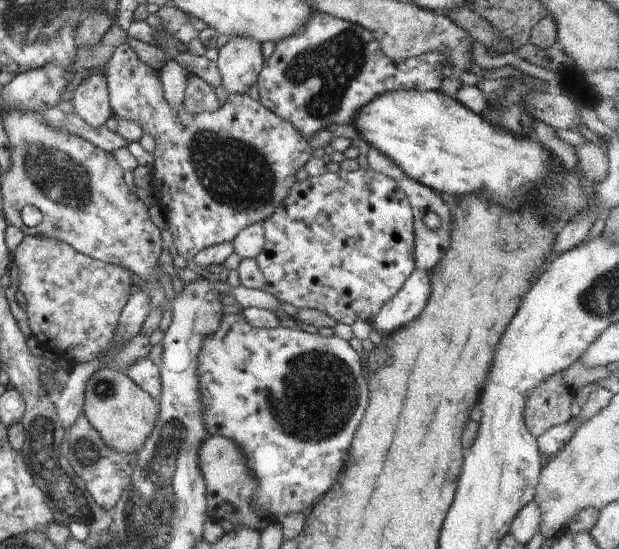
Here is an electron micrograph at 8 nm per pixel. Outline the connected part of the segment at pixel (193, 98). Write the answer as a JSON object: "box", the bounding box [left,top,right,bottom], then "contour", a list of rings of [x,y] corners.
{"box":[183,74,220,115],"contour":[[[192,74],[187,79],[183,95],[183,107],[196,115],[196,113],[216,111],[220,107],[214,87],[203,80],[200,74]]]}

